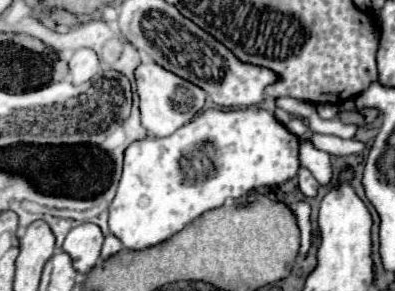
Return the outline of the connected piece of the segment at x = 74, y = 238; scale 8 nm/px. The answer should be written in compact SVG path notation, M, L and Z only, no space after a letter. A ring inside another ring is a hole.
M80 223L68 233L64 241L64 251L72 257L76 271L88 273L100 259L102 243L104 233L96 223Z

